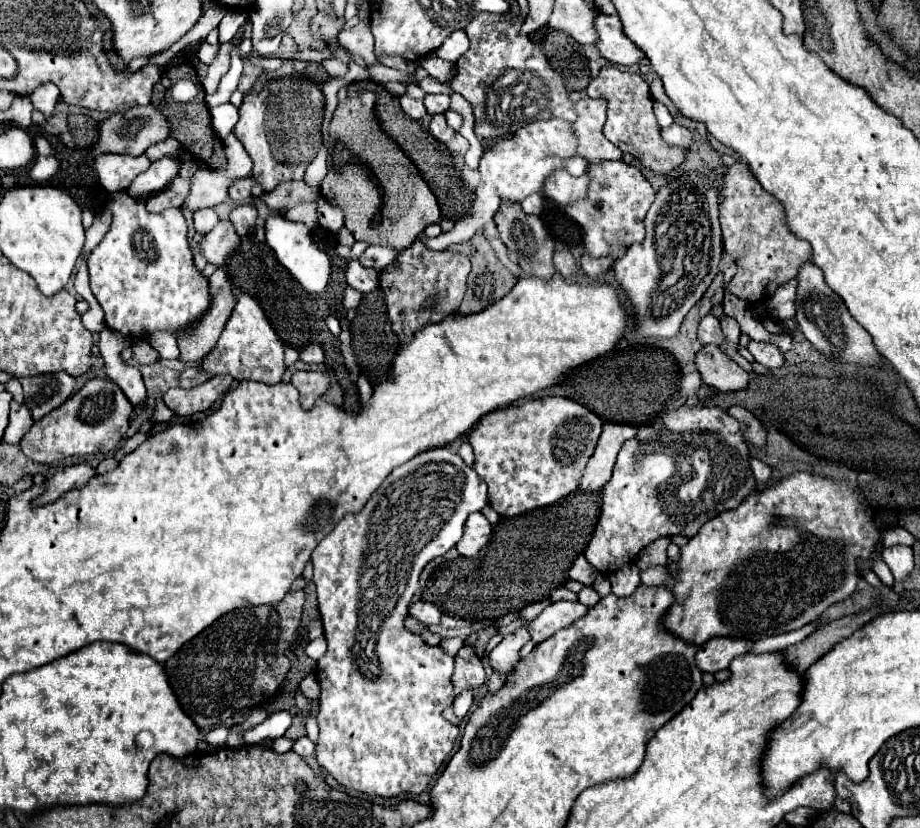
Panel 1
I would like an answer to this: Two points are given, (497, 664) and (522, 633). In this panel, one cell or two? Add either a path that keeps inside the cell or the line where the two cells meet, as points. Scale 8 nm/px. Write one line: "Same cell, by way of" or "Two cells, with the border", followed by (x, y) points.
Same cell, by way of (508, 648)

